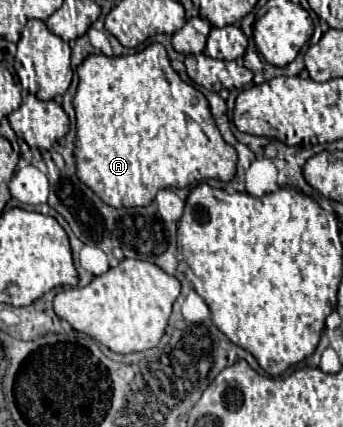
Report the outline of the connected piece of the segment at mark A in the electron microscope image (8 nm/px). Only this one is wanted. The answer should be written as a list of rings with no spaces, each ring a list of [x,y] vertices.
[[[150,43],[144,51],[140,53],[132,53],[132,55],[120,55],[120,57],[106,57],[102,53],[98,55],[88,55],[80,67],[78,67],[78,89],[76,89],[76,97],[74,97],[74,109],[76,109],[76,137],[78,137],[78,145],[74,149],[74,157],[76,157],[76,175],[78,179],[88,185],[104,203],[108,203],[110,207],[144,207],[148,203],[152,203],[152,199],[156,197],[156,193],[160,189],[166,187],[188,187],[194,181],[200,179],[222,179],[222,181],[230,181],[236,175],[236,149],[232,145],[228,145],[218,127],[214,117],[210,115],[210,107],[208,107],[208,99],[204,97],[204,93],[200,89],[196,89],[194,85],[184,83],[178,73],[172,69],[170,59],[166,55],[166,49],[160,43]]]

